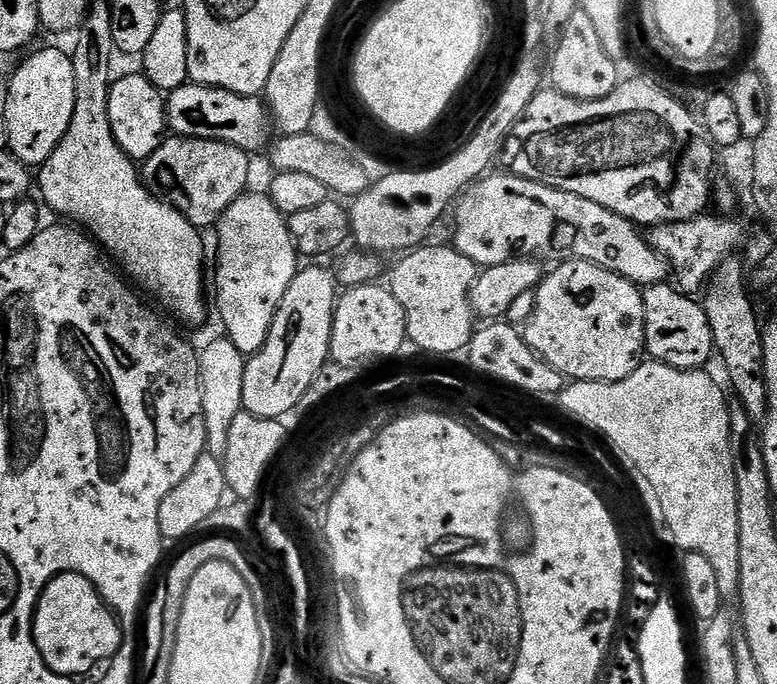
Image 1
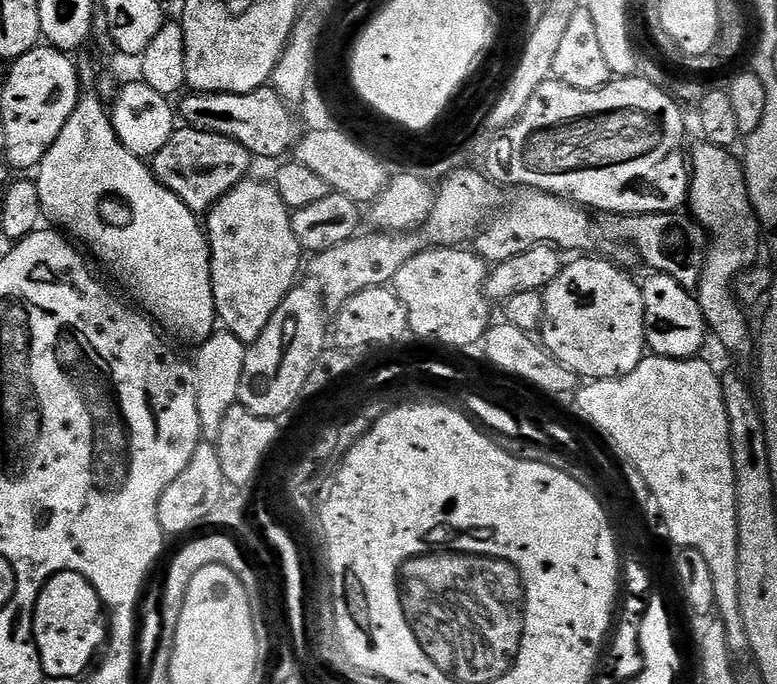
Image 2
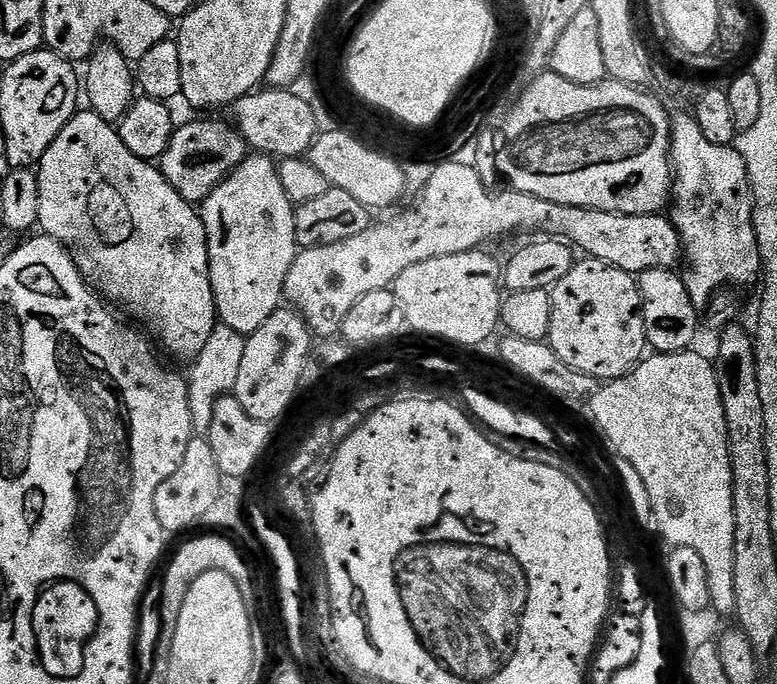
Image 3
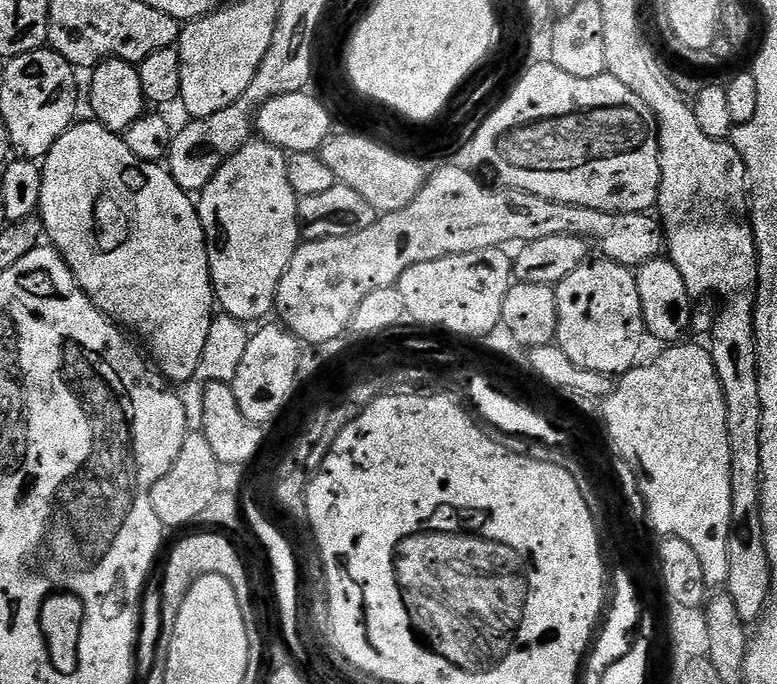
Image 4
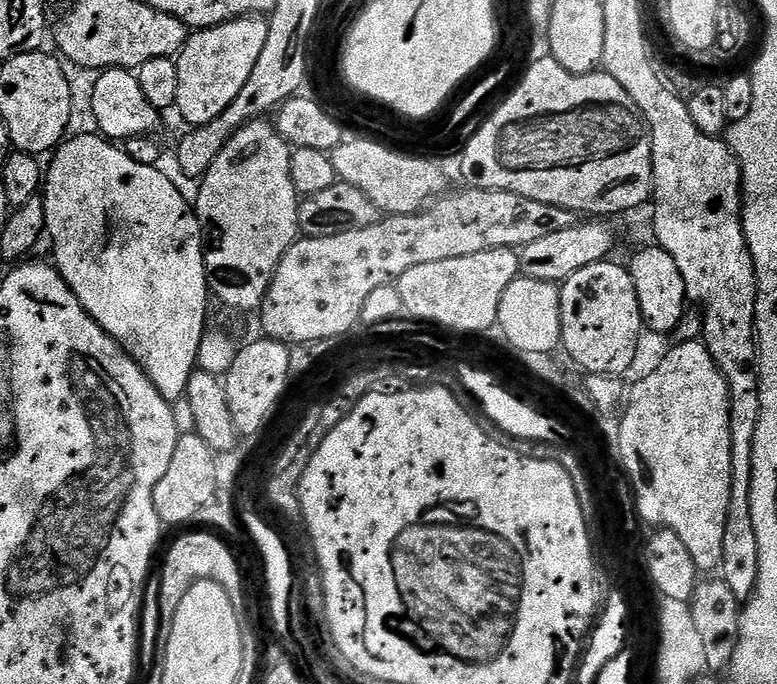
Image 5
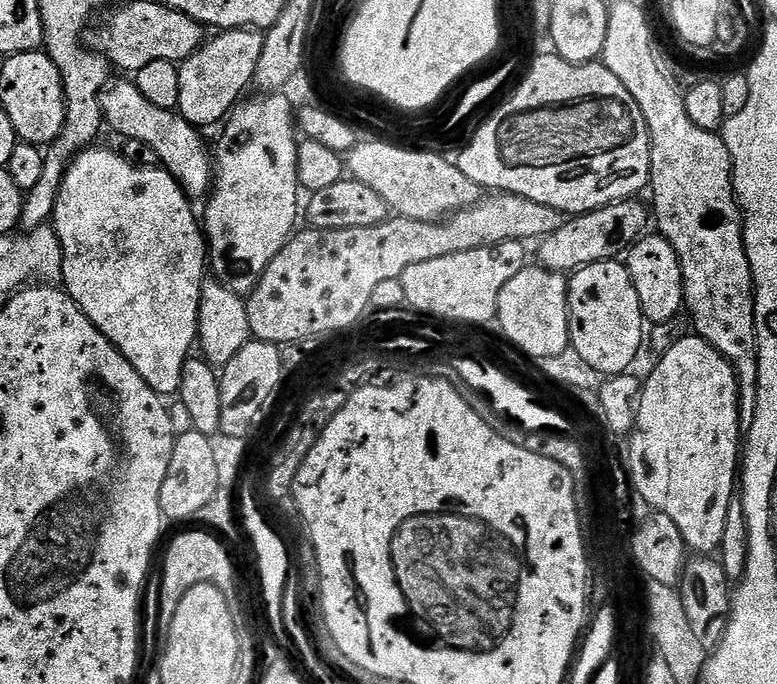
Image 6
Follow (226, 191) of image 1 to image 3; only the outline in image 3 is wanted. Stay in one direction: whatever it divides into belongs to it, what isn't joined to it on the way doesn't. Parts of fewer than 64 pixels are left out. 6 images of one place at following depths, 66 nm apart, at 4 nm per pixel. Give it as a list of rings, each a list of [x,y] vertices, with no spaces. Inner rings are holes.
[[[192,120],[175,129],[166,154],[161,156],[158,167],[166,182],[182,194],[189,204],[196,206],[208,197],[241,162],[250,155],[248,144],[231,123],[224,120]]]

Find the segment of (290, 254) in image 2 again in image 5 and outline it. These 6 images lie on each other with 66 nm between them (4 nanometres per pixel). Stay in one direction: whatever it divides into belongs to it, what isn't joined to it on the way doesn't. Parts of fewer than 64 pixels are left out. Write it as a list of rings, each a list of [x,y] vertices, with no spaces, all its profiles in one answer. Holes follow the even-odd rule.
[[[271,119],[251,120],[232,135],[226,146],[222,146],[222,154],[214,158],[210,170],[199,181],[200,193],[194,199],[194,207],[206,241],[204,265],[208,286],[211,295],[215,299],[217,296],[228,308],[255,313],[266,298],[266,290],[270,290],[278,262],[282,262],[286,250],[290,250],[292,243],[300,236],[300,200],[290,178],[291,157],[292,148]]]

